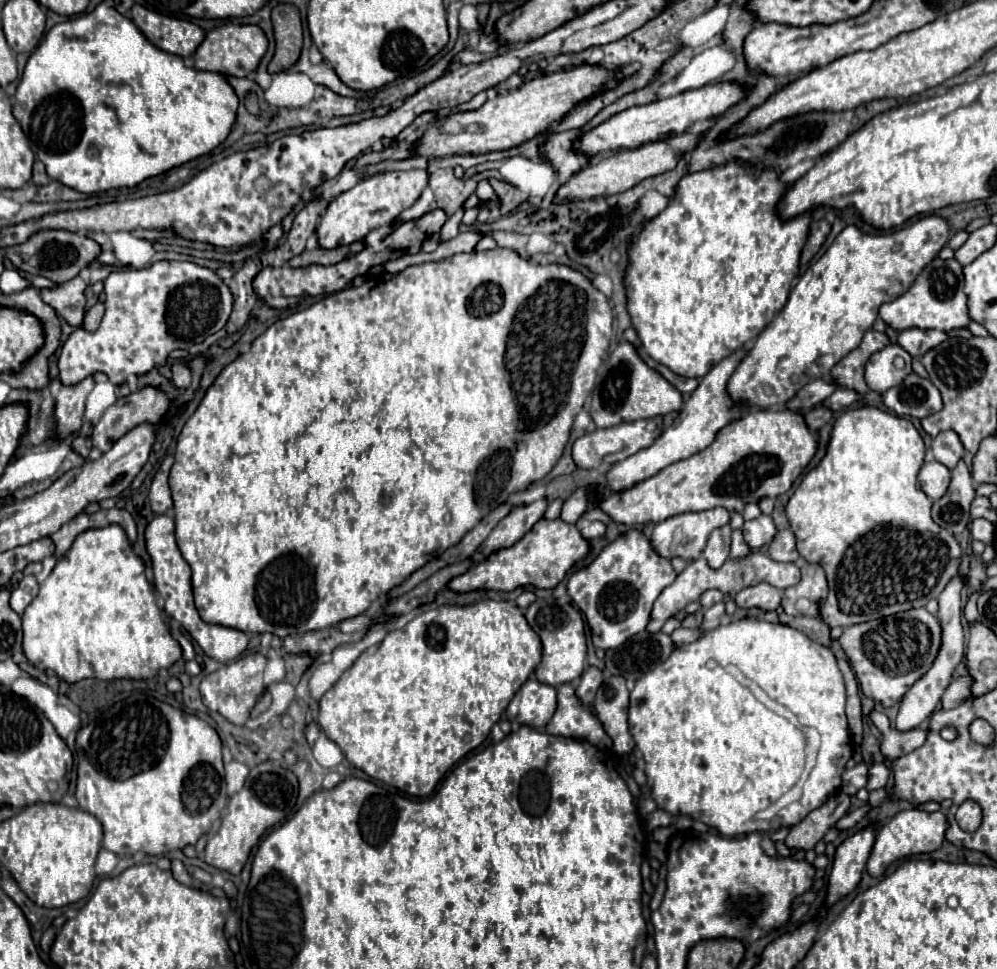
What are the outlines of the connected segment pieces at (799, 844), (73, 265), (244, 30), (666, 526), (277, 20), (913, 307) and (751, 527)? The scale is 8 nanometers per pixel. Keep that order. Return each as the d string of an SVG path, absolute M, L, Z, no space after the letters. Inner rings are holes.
M843 791L833 793L825 805L811 811L801 823L791 827L785 845L789 849L803 849L803 851L813 849L823 839L823 835L837 823L837 819L841 819L847 813L849 803L851 801L847 793Z
M49 229L49 231L35 233L23 245L3 249L3 253L13 261L13 265L19 271L25 271L31 275L43 275L51 279L53 283L63 283L63 281L77 277L81 269L89 267L101 255L101 245L85 235L77 235L77 233L63 231L63 229Z
M227 23L207 33L205 41L195 51L195 69L197 71L215 71L221 75L247 77L259 67L261 57L267 51L267 37L257 25L235 25Z
M715 507L709 511L699 511L699 513L681 513L681 515L669 517L655 525L653 535L651 535L651 545L665 559L681 557L681 559L693 561L705 549L705 543L707 543L707 537L711 535L711 531L721 525L727 525L727 523L729 523L729 511L723 507Z
M279 3L271 13L273 29L275 29L275 57L269 63L269 73L279 73L291 69L301 55L303 47L303 27L299 9L291 3Z
M935 257L913 281L907 293L901 297L881 305L879 317L893 329L905 331L911 327L919 329L939 329L939 331L951 331L969 327L969 311L967 311L967 297L963 293L963 267L957 259L941 259Z
M759 515L757 519L745 521L743 525L745 543L755 551L769 545L769 541L773 541L775 535L777 535L777 525L769 515Z

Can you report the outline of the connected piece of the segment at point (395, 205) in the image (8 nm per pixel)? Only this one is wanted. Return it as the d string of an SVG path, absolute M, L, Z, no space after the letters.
M413 169L413 171L387 171L377 173L375 177L367 177L359 181L353 189L341 193L337 199L333 199L327 207L327 211L321 215L317 225L317 239L321 249L335 249L341 245L349 245L355 241L365 239L365 235L377 227L393 223L393 219L407 207L411 207L421 191L425 189L429 181L429 175L425 169Z

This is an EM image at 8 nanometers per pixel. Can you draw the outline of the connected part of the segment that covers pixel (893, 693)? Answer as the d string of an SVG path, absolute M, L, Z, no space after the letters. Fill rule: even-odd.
M911 609L887 619L845 627L839 643L853 665L863 695L883 707L893 707L937 659L941 649L941 623L927 609Z

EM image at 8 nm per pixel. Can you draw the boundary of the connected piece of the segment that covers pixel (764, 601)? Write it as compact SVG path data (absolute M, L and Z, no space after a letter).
M759 583L755 587L747 587L735 595L735 603L741 609L759 607L763 611L777 609L781 605L781 591L769 583Z

